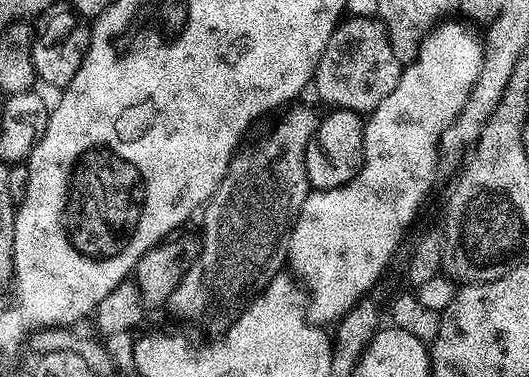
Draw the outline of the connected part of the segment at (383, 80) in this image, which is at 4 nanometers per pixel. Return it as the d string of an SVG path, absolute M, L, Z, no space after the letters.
M351 16L339 22L329 37L314 72L312 89L318 92L320 100L327 101L334 109L350 109L359 115L369 115L396 91L403 68L403 63L392 51L385 25L374 17Z

